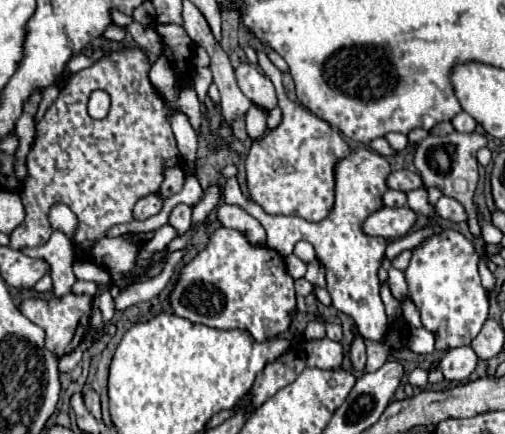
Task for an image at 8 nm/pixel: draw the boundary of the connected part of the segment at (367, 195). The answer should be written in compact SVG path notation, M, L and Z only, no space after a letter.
M357 148L351 156L341 160L335 168L335 206L329 212L329 216L321 222L307 222L297 216L271 216L265 214L263 208L259 208L255 202L245 198L239 192L237 178L229 178L223 188L223 200L227 204L239 204L243 210L247 210L253 218L261 222L261 226L267 230L267 246L275 248L281 256L293 254L293 246L297 240L307 240L313 244L317 260L327 270L327 292L333 298L333 306L345 314L349 314L359 334L371 342L381 342L387 334L387 316L383 302L379 298L379 268L381 260L385 256L387 240L385 238L371 238L361 232L363 220L377 212L381 204L381 196L387 190L385 180L389 176L391 168L385 156L369 150L369 148Z

